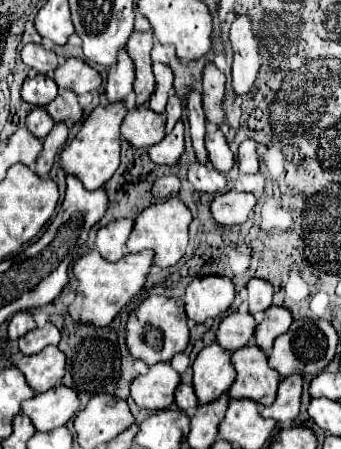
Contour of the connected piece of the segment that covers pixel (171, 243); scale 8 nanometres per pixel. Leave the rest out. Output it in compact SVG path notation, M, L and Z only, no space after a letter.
M167 199L167 201L159 201L151 207L147 207L137 219L135 219L135 227L127 239L127 249L131 253L139 253L143 249L153 249L155 257L153 257L153 265L155 267L171 267L175 265L187 249L187 227L191 223L191 211L179 201L179 199Z

